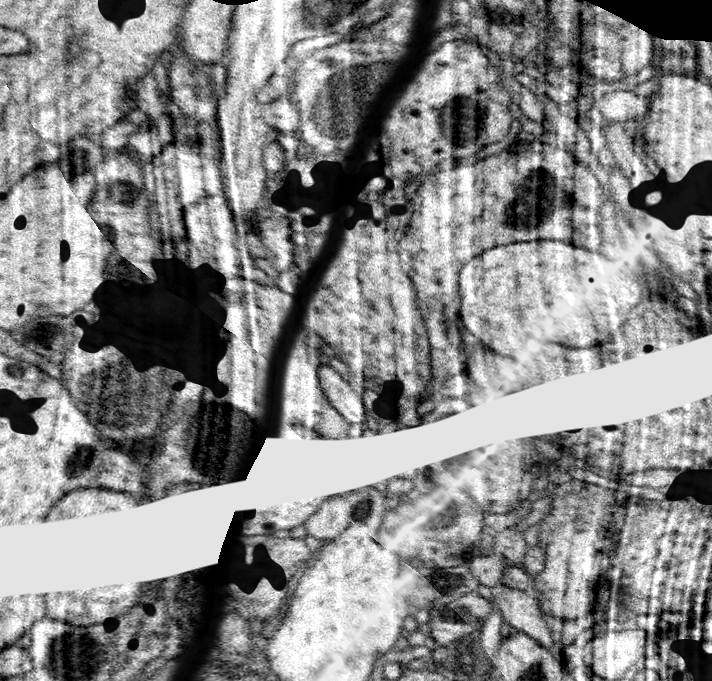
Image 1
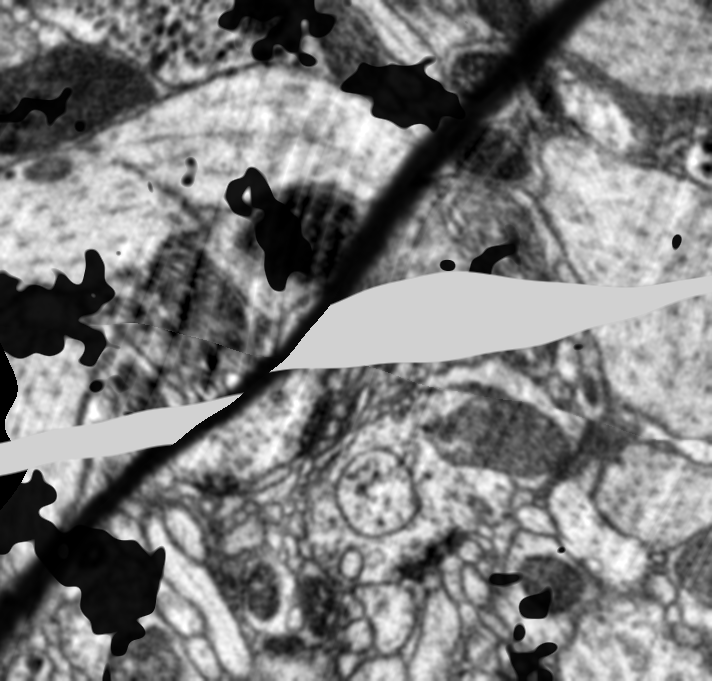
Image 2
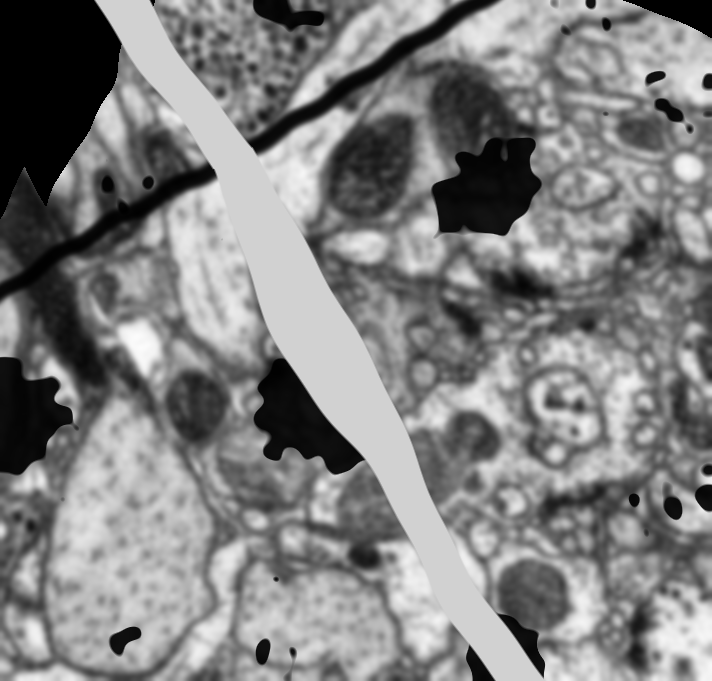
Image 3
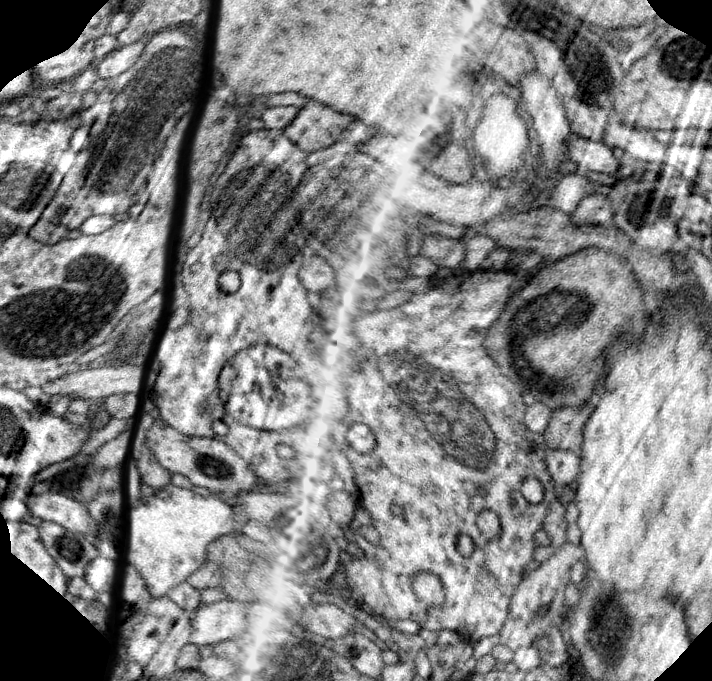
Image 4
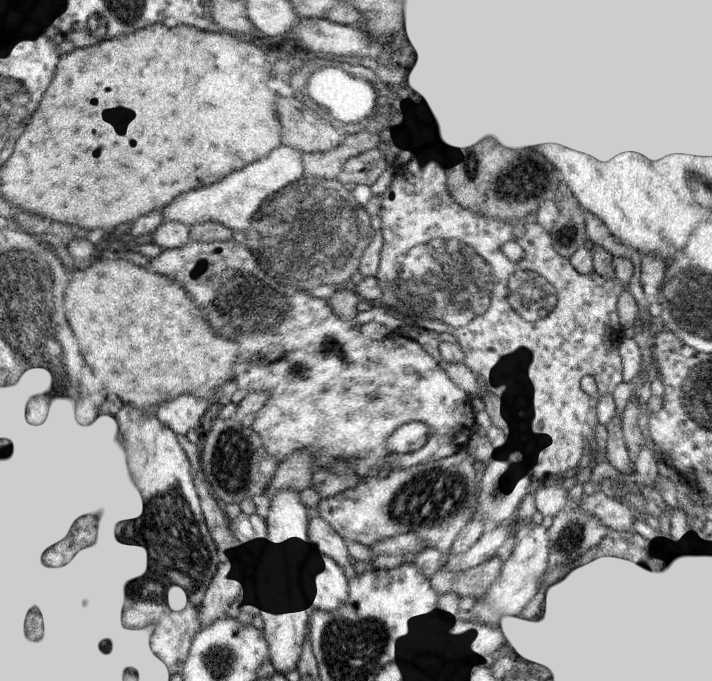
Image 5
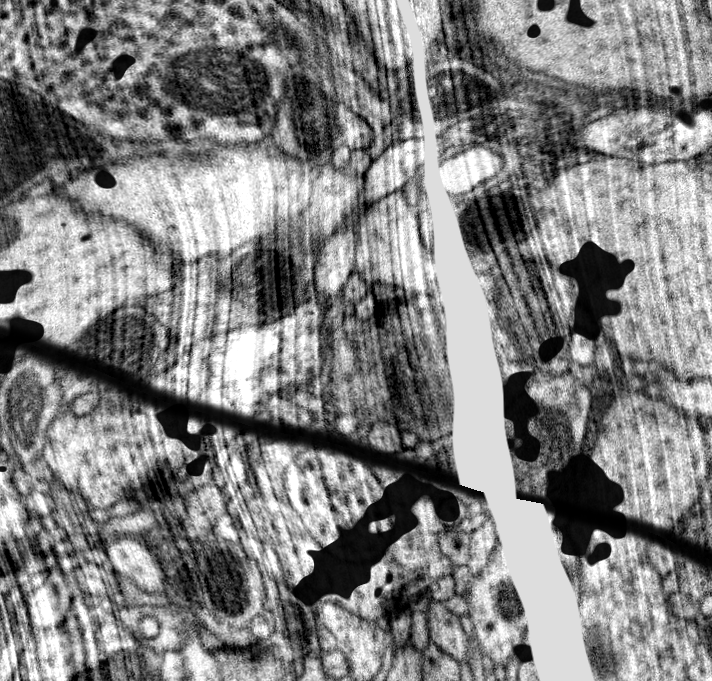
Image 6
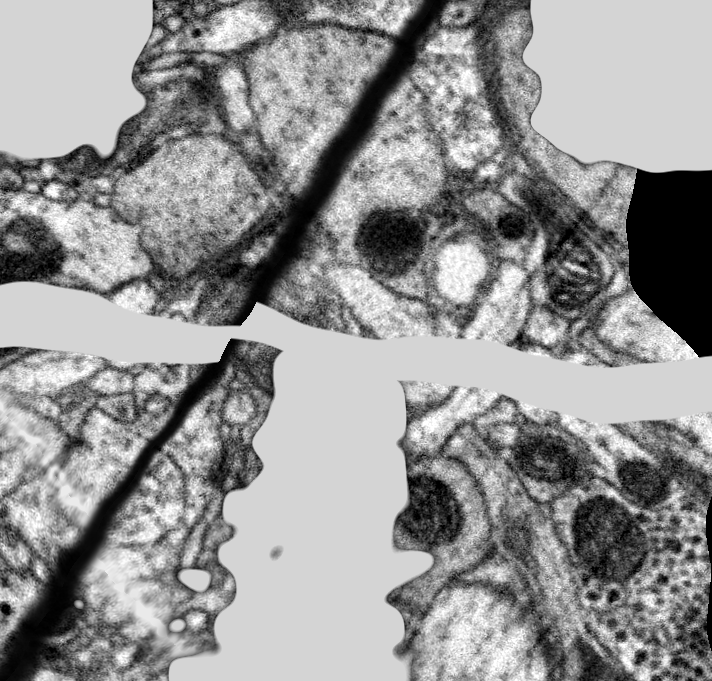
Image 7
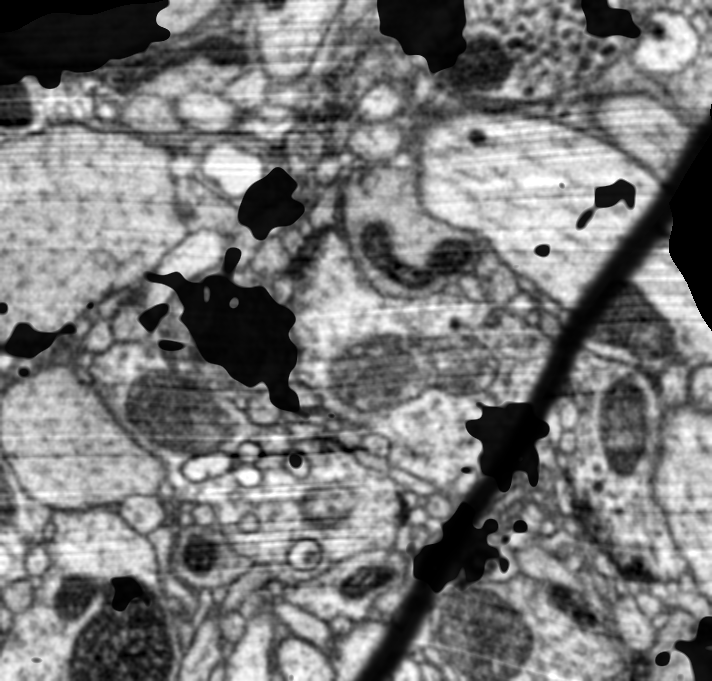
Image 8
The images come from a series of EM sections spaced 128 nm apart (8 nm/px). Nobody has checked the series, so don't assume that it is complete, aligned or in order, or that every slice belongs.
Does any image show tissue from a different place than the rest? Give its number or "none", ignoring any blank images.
1

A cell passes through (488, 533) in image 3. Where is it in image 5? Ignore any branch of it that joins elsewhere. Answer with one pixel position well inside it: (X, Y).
(180, 416)

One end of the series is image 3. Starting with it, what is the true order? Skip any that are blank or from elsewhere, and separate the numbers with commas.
3, 2, 6, 7, 4, 8, 5

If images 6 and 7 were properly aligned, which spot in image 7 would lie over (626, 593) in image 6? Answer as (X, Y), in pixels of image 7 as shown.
(33, 235)

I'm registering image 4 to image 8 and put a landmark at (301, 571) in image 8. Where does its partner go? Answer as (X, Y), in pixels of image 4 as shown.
(186, 412)

